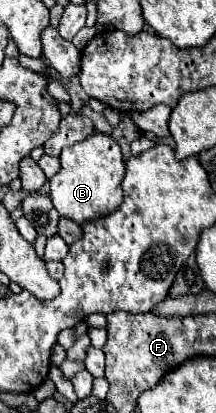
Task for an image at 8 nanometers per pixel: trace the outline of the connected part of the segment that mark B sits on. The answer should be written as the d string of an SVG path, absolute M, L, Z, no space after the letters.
M102 133L90 135L86 141L66 147L60 155L62 169L50 179L50 197L58 213L66 219L84 225L112 213L124 199L122 179L124 179L124 161L120 145Z

